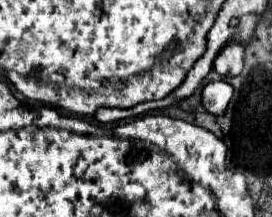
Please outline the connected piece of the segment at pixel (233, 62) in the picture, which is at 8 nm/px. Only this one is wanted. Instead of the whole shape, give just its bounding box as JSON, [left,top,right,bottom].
[214,44,244,76]

